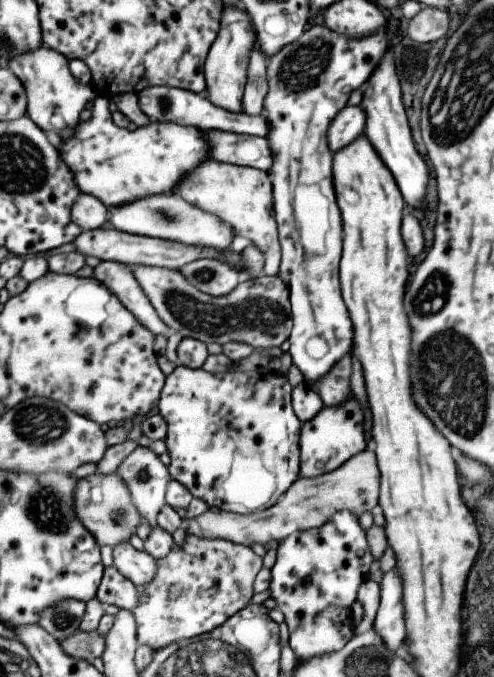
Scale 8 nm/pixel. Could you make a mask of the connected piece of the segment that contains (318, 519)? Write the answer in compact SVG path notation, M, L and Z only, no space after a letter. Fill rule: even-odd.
M363 450L351 456L331 472L319 474L313 478L297 477L291 486L277 498L277 502L265 510L240 515L208 508L207 512L184 520L184 532L195 538L221 538L246 547L251 544L280 543L291 533L319 528L324 522L331 520L335 512L347 510L355 516L360 516L376 509L379 481L380 474L373 452Z

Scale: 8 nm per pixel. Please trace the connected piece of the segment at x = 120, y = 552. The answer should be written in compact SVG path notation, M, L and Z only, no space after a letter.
M119 542L112 548L112 566L135 586L145 586L155 576L155 559L144 550L135 550L129 542Z

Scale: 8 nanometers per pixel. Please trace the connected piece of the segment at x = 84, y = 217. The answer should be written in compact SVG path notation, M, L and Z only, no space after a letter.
M79 193L71 202L69 218L82 231L91 231L101 228L105 224L105 214L108 208L91 194Z

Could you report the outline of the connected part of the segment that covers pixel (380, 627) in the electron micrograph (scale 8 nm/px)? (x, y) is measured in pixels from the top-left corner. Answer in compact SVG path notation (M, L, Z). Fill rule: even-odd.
M392 568L384 572L379 587L379 605L371 628L379 634L391 652L403 645L405 624L403 624L403 604L401 604L401 578Z

